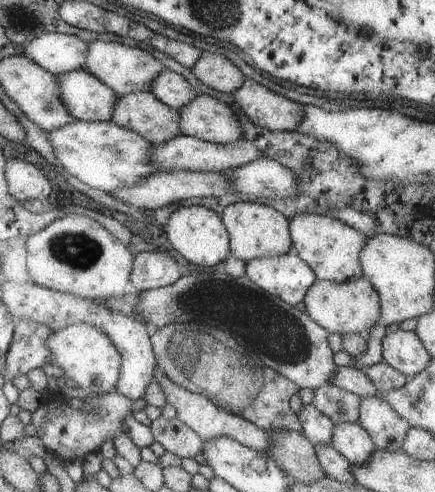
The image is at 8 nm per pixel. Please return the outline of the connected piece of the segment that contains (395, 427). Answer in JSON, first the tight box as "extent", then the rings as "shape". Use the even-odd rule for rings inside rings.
{"extent":[358,395,410,452],"shape":[[[377,395],[360,399],[358,422],[377,448],[390,452],[402,447],[405,434],[410,428],[407,421]]]}

